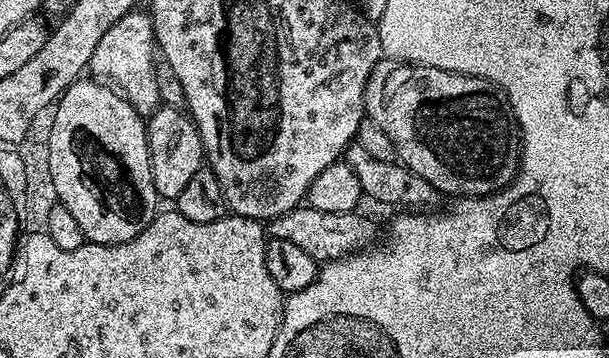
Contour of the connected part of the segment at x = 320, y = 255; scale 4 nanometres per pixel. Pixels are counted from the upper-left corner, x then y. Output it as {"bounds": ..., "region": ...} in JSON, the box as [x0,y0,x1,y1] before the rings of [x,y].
{"bounds":[267,203,378,263],"region":[[[307,203],[273,218],[268,222],[267,233],[275,239],[291,239],[291,243],[296,243],[300,249],[307,251],[307,255],[311,255],[318,263],[362,252],[378,240],[376,223],[371,218],[364,217],[361,211],[319,211],[312,209]]]}

